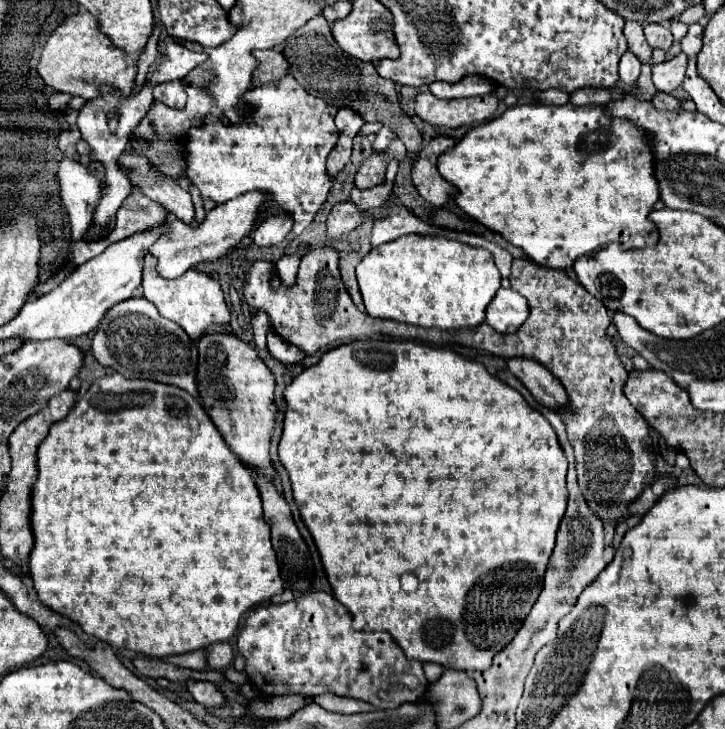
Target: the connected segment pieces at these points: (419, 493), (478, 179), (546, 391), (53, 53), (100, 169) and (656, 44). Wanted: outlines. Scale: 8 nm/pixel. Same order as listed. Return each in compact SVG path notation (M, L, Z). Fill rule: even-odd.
M358 340L332 348L318 364L304 368L304 372L292 380L284 390L284 398L286 414L278 456L290 474L294 500L318 546L334 596L354 618L352 626L356 630L390 632L408 660L436 662L444 668L468 672L490 668L494 654L516 636L542 592L548 560L556 544L556 532L566 512L568 462L550 422L532 408L520 392L492 376L482 362L462 358L448 348L428 348L410 340ZM404 572L414 572L420 580L418 590L412 594L402 592L400 588L400 576Z
M542 103L515 105L506 110L502 116L480 124L472 130L468 130L464 134L464 138L450 148L448 152L444 152L438 160L438 170L440 174L454 184L460 192L456 196L456 204L474 220L478 220L480 224L484 224L486 228L500 232L510 244L522 248L532 260L536 260L542 266L548 268L570 268L574 264L576 258L594 252L596 248L602 248L604 244L616 242L620 240L624 248L646 248L646 246L656 246L660 240L660 232L650 232L650 218L648 214L654 210L654 204L658 202L660 190L658 190L658 180L654 176L654 160L656 154L650 146L650 134L632 124L630 118L620 118L620 116L612 116L606 112L604 106L598 104L588 104L588 106L574 106L574 104L564 104L564 106L548 106Z
M508 358L506 364L536 400L548 404L550 408L560 408L560 404L564 404L564 386L542 364L532 358Z
M82 12L66 18L52 32L42 50L38 74L48 86L58 92L92 100L100 96L100 86L114 86L122 94L132 92L136 78L136 60L132 60L132 56L124 56L124 52L112 44L112 40L100 30L100 24L90 12Z
M90 152L90 158L92 158L92 162L88 164L88 172L92 174L92 176L96 176L98 180L100 180L100 186L104 188L104 176L106 176L106 168L104 168L104 164L100 164L96 158L94 158L94 152Z
M648 24L648 26L644 26L644 34L652 48L668 50L672 46L672 34L664 24Z

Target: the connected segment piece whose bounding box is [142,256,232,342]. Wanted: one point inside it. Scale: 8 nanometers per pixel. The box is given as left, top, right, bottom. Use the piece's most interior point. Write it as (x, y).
(194, 301)

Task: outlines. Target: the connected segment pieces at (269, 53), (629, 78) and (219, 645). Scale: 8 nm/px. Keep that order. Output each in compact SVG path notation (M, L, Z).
M256 50L254 56L258 58L260 66L256 68L256 72L252 76L252 86L278 82L290 70L290 64L288 64L286 56L278 50Z
M628 50L620 60L620 82L630 86L638 80L638 76L640 76L640 60Z
M214 642L212 646L206 648L206 658L208 658L210 668L224 670L232 664L234 652L232 652L232 646L228 642Z

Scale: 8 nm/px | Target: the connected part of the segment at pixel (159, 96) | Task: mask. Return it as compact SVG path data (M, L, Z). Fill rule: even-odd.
M174 80L174 82L164 82L164 84L156 84L154 88L154 98L158 102L164 102L172 108L182 108L186 102L186 92L184 92L186 82L182 80Z

